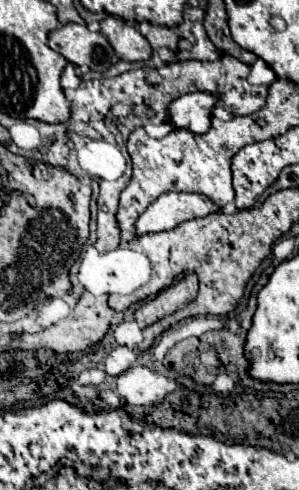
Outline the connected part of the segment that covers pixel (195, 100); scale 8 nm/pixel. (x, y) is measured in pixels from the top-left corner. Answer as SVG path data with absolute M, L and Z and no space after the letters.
M206 92L184 94L168 106L168 122L174 128L190 130L192 134L204 134L210 128L214 104L216 98L212 94Z

